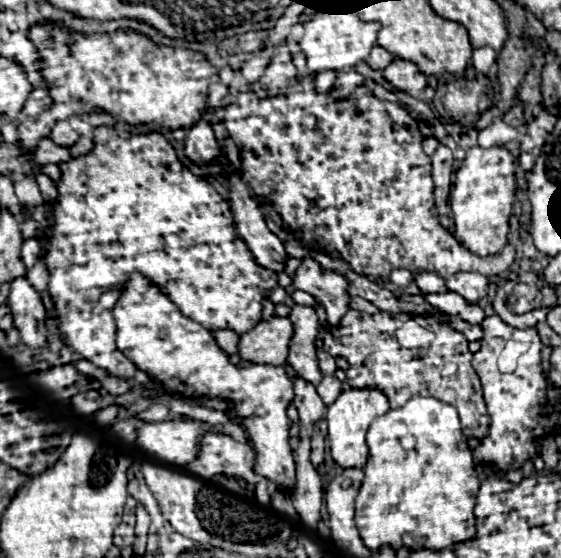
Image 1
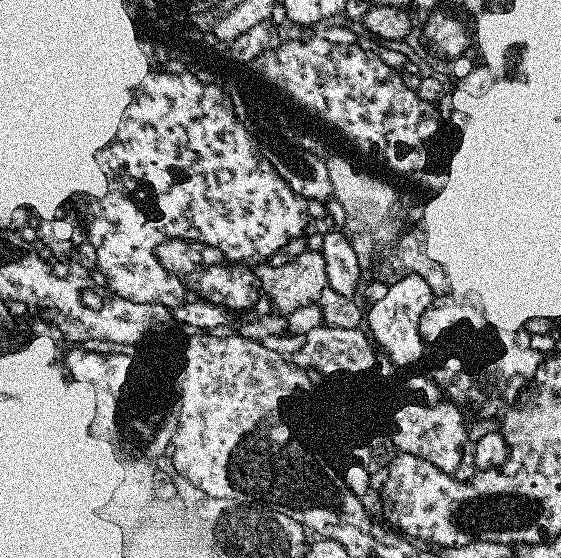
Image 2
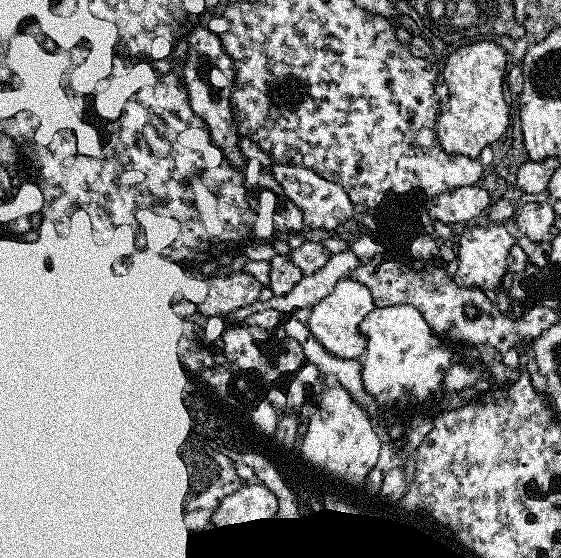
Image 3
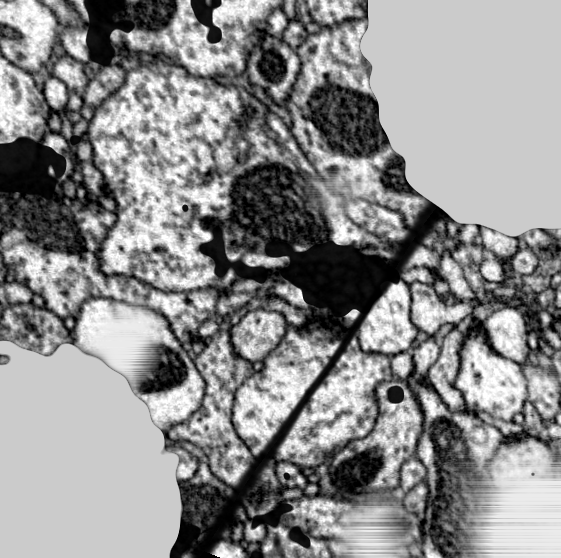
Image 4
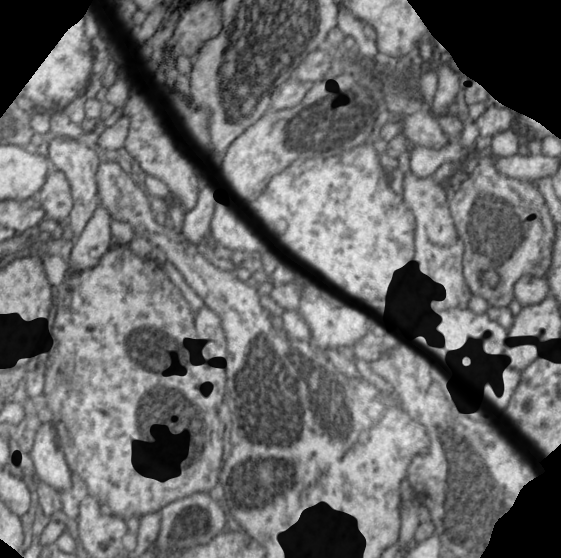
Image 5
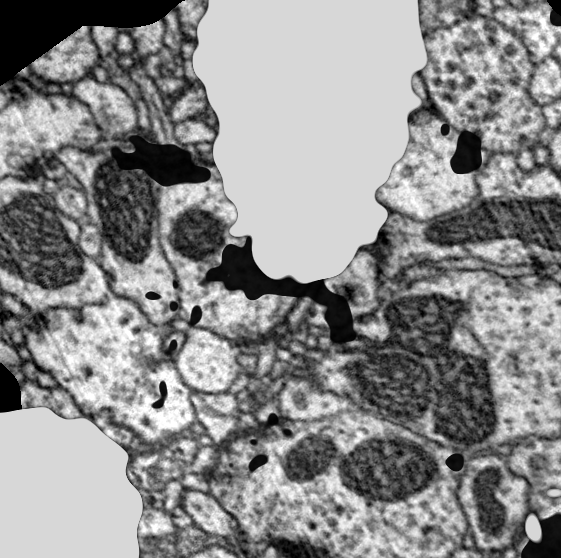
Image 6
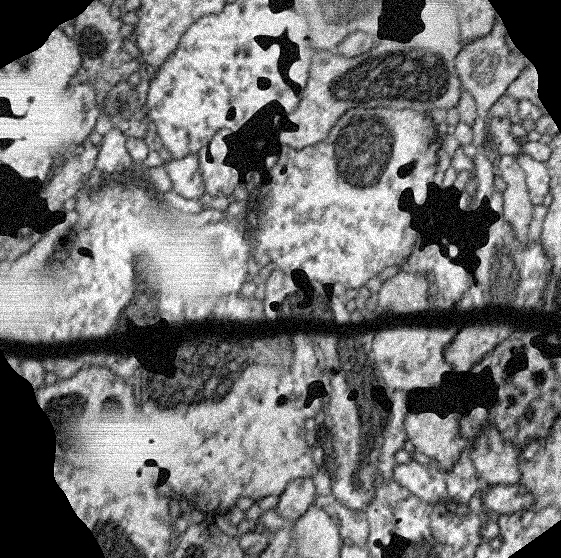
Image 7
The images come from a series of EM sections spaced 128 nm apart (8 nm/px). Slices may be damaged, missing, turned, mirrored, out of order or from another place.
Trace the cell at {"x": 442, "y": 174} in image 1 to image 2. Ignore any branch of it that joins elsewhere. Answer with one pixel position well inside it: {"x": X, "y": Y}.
{"x": 429, "y": 89}

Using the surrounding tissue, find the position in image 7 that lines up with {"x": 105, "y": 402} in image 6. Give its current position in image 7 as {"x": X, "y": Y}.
{"x": 201, "y": 56}

